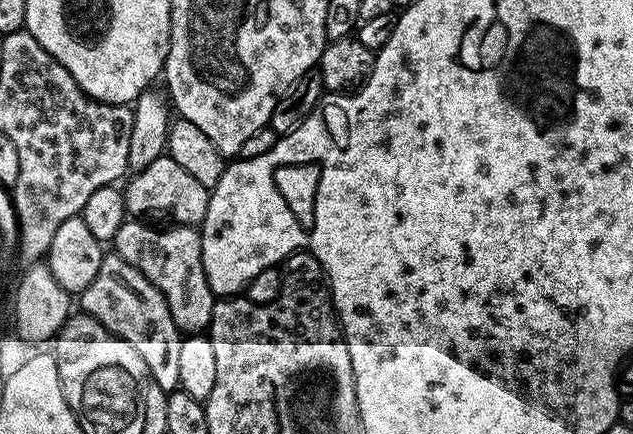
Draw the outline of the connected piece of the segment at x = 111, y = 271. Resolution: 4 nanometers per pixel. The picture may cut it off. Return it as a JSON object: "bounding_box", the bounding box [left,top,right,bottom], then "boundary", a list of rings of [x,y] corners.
{"bounding_box":[80,253,184,393],"boundary":[[[117,253],[103,254],[100,273],[96,273],[88,289],[80,292],[80,299],[81,310],[85,314],[100,321],[104,329],[135,347],[162,391],[169,393],[179,390],[180,345],[184,335],[178,330],[176,321],[172,321],[172,313],[168,313],[168,301],[164,301],[160,289],[156,289],[156,285],[152,285],[152,281],[148,281],[140,269],[128,265],[128,261]]]}

